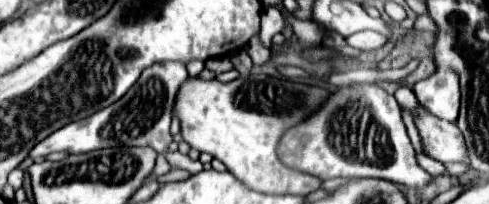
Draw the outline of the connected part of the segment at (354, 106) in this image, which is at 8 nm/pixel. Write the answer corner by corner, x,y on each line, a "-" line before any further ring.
374,82
340,86
302,124
282,134
276,152
284,166
320,180
372,176
416,188
432,180
416,164
396,98

